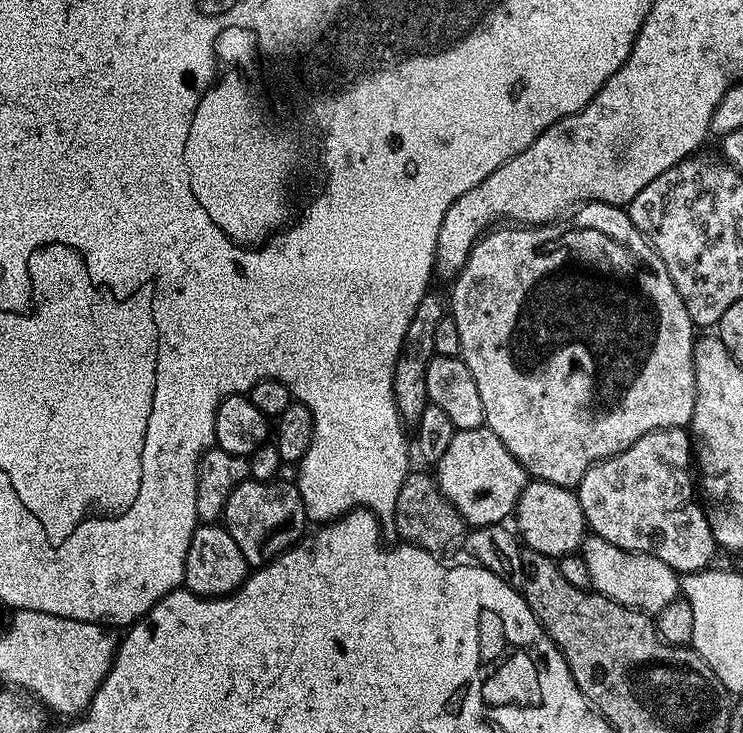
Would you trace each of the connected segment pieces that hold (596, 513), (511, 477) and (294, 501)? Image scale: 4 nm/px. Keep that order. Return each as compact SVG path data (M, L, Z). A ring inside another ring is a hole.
M659 428L638 438L634 446L622 450L609 460L599 460L590 466L590 470L586 470L574 491L582 506L585 525L595 535L606 538L606 542L612 542L622 550L660 558L678 574L702 572L715 561L712 559L718 553L718 545L708 525L705 509L698 499L692 441L684 428Z
M487 426L474 430L457 430L446 446L446 454L434 466L436 485L462 514L465 525L481 528L504 524L515 513L516 503L529 482L529 475L518 458L502 446L502 438Z
M284 478L244 480L230 498L226 498L222 524L228 529L230 538L238 542L238 550L242 550L242 558L246 558L248 565L268 564L305 535L306 517L300 491L295 483L288 481L287 484Z

